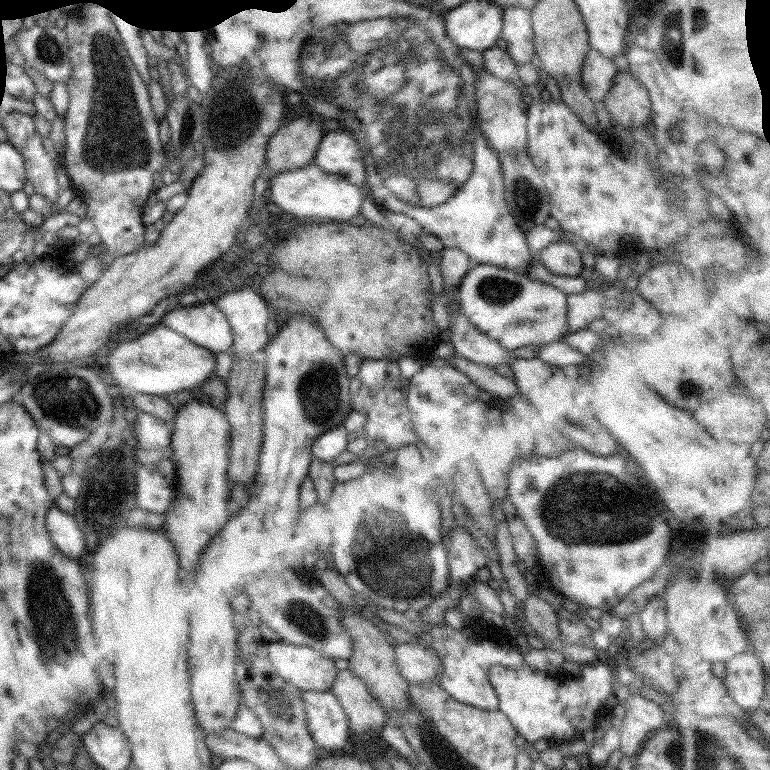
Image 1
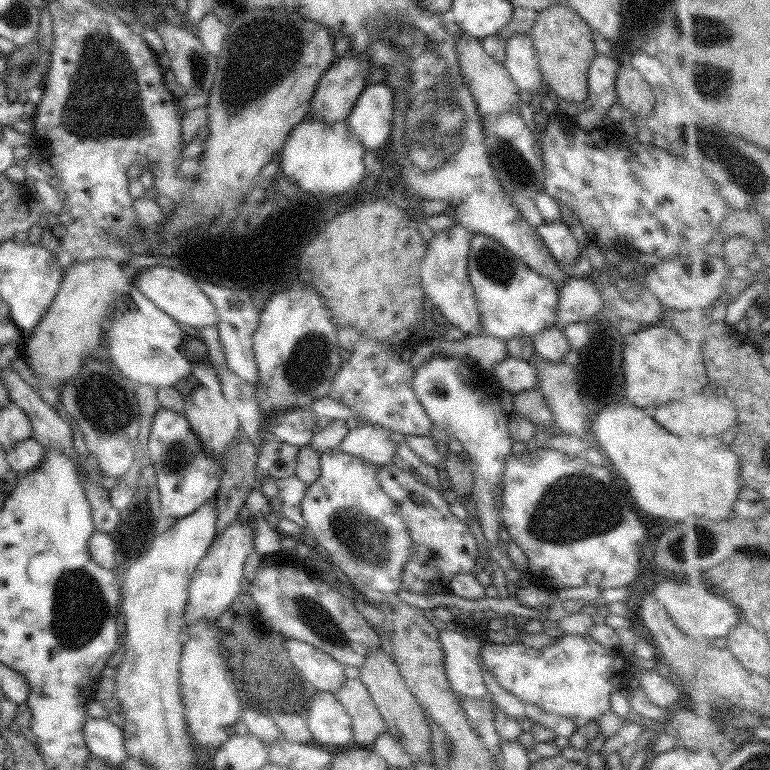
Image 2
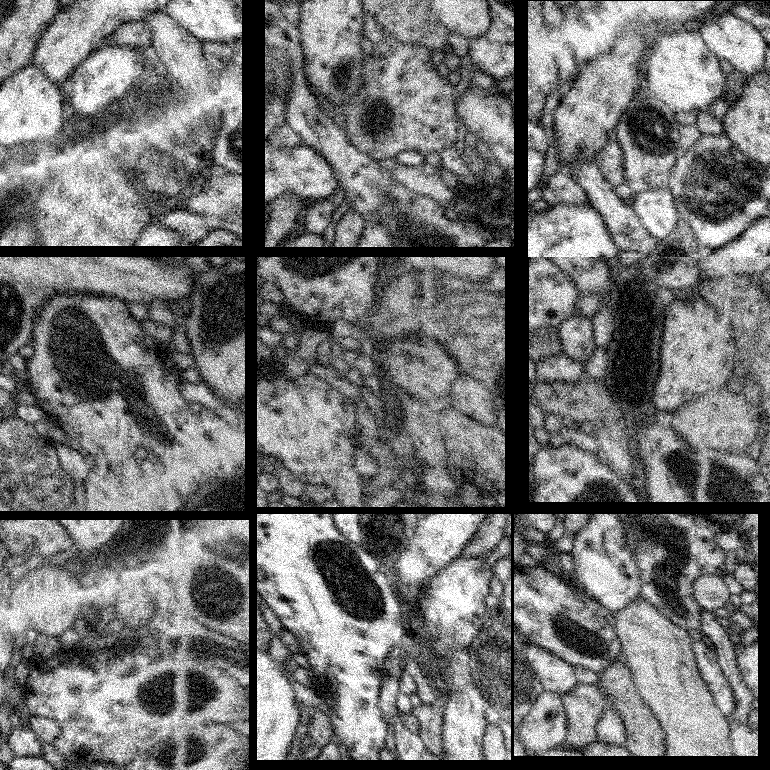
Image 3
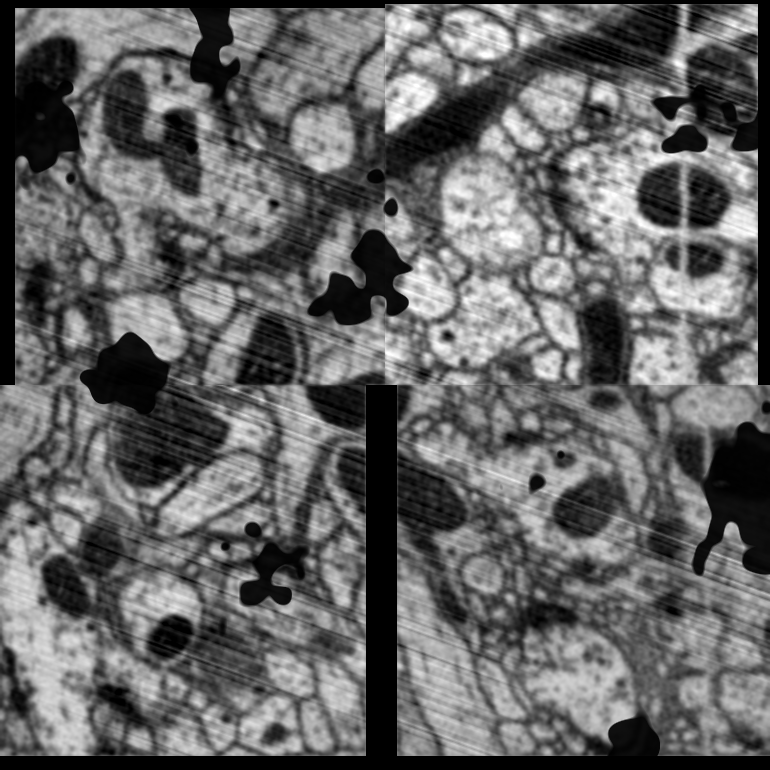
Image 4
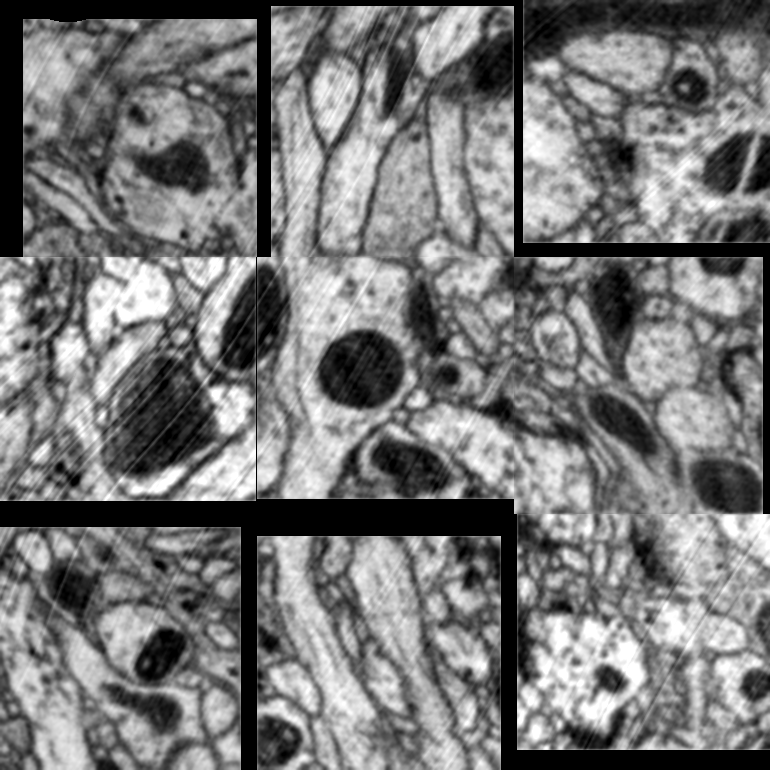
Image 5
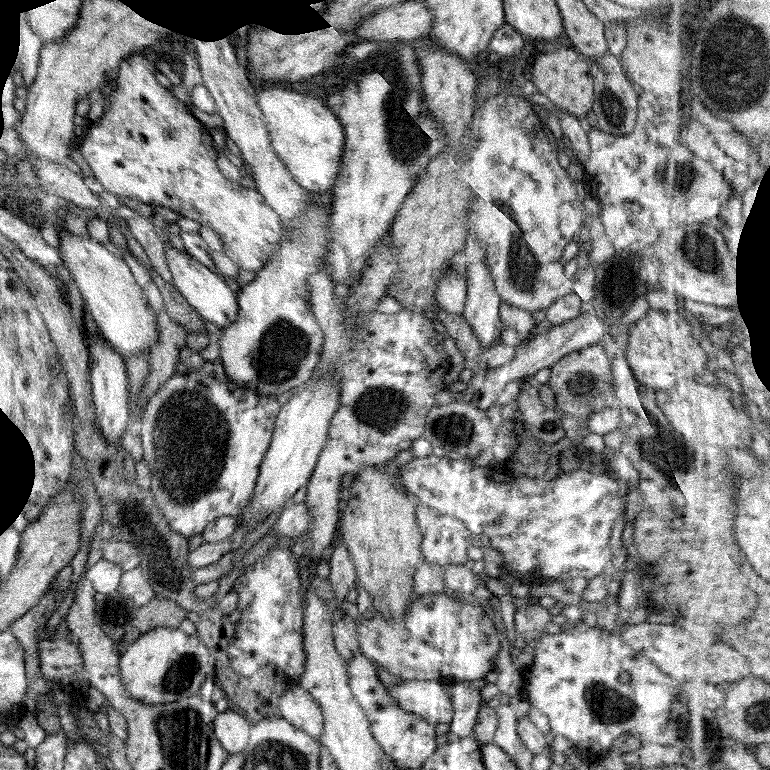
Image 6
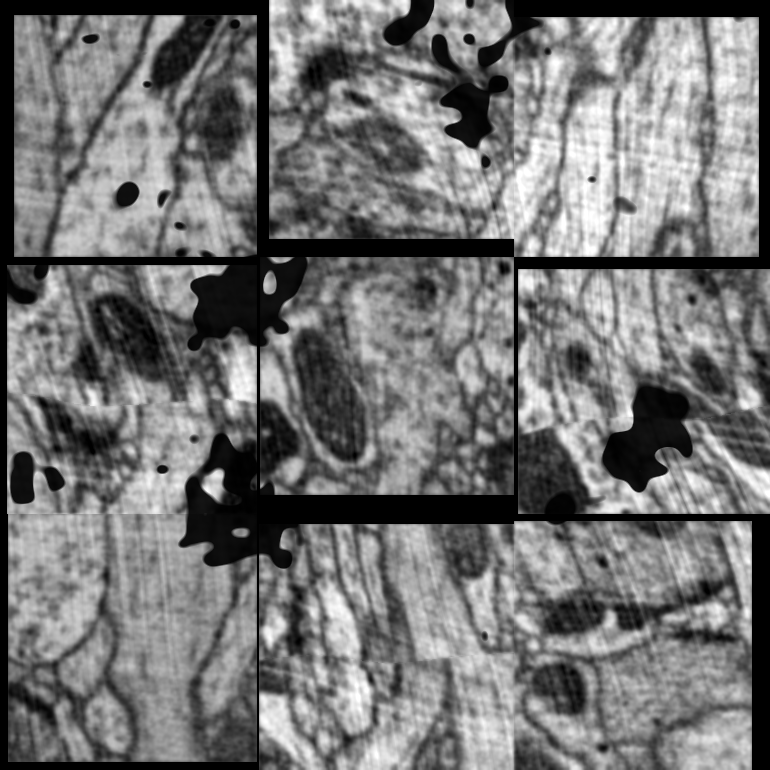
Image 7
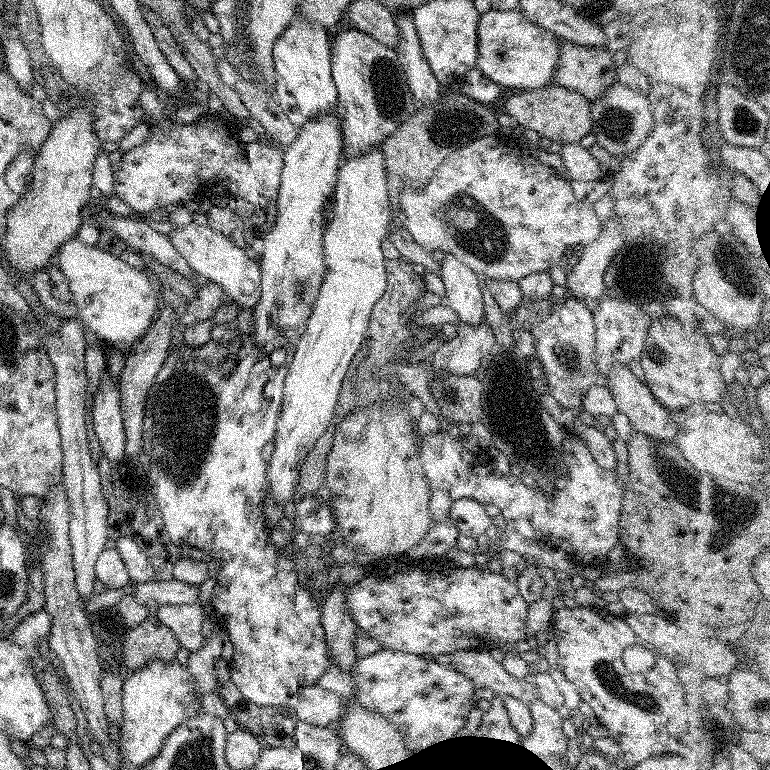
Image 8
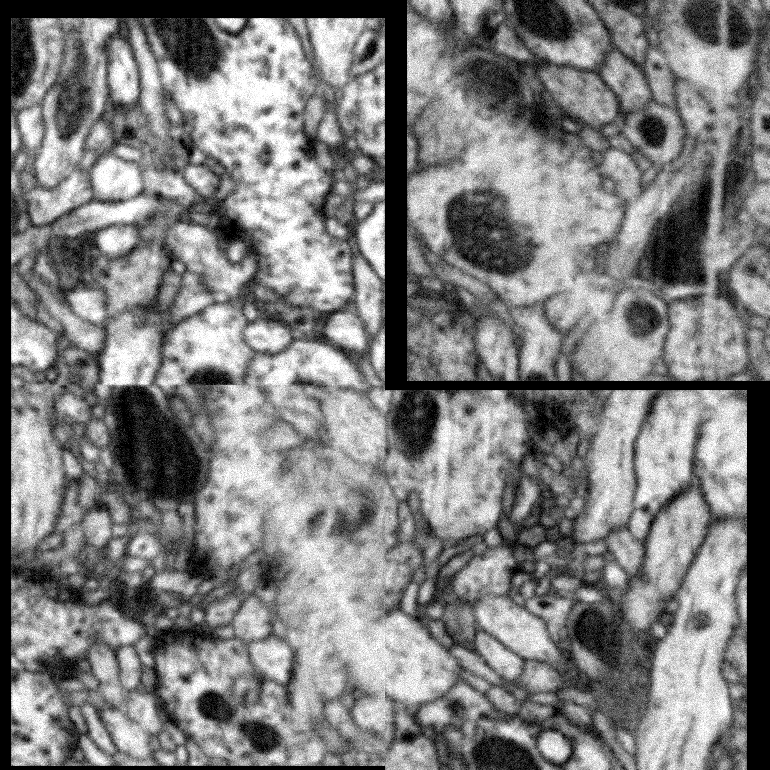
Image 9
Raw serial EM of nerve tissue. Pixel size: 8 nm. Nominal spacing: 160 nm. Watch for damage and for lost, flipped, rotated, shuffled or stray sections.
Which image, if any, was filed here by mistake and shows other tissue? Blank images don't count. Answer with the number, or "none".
7

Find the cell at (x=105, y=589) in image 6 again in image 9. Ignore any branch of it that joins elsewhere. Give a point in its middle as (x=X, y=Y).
(x=113, y=180)

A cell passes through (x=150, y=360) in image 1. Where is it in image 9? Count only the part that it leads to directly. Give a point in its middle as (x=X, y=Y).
(x=409, y=667)

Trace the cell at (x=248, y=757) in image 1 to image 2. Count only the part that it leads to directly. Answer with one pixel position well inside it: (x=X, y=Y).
(x=309, y=759)

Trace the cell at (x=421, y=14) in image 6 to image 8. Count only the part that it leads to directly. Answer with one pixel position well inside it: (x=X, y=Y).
(x=369, y=16)

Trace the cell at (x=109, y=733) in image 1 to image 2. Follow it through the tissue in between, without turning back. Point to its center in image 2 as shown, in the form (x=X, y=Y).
(x=103, y=738)

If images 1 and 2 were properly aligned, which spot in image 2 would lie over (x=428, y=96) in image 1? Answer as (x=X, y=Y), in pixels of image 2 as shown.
(x=435, y=74)

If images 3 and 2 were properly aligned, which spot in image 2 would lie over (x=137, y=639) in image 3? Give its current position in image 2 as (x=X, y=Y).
(x=649, y=123)

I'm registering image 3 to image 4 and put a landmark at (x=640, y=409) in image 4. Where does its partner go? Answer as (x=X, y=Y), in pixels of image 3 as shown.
(x=643, y=424)

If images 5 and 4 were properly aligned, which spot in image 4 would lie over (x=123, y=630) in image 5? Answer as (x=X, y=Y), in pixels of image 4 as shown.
(x=133, y=614)

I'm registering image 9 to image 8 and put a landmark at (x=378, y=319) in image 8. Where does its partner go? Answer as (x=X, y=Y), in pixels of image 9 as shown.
(x=720, y=753)

